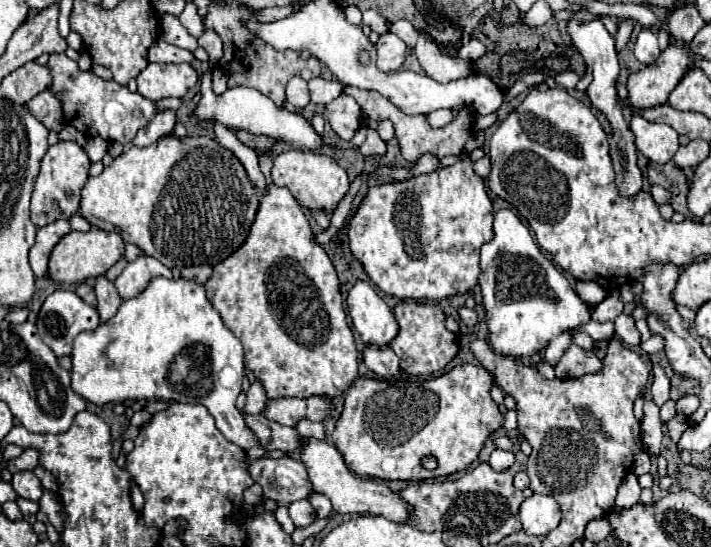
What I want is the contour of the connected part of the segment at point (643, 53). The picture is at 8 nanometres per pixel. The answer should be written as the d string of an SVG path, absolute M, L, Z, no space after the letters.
M643 29L643 31L637 35L633 53L635 53L635 57L637 57L641 63L645 63L645 65L653 63L653 61L659 57L657 35L655 35L651 29Z

